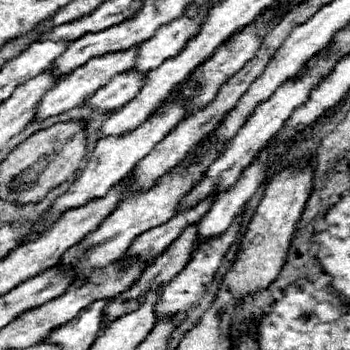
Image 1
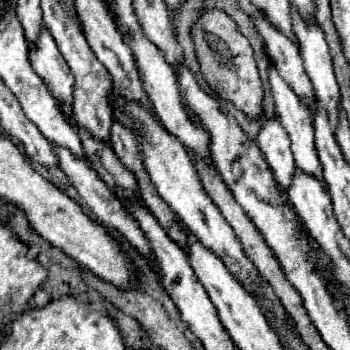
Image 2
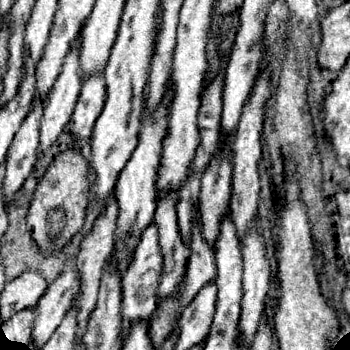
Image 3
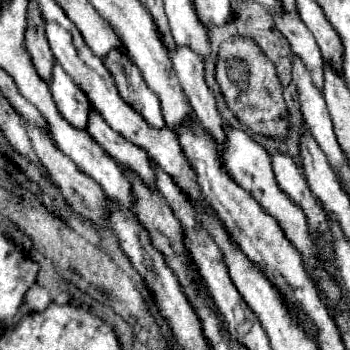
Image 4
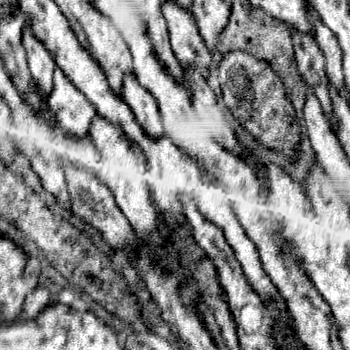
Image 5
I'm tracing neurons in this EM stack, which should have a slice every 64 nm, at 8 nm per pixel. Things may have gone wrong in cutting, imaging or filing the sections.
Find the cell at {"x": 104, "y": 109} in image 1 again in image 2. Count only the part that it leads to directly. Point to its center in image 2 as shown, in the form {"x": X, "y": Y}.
{"x": 273, "y": 141}

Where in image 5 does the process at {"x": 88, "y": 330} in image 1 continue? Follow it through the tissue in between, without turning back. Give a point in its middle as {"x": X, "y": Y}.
{"x": 73, "y": 112}

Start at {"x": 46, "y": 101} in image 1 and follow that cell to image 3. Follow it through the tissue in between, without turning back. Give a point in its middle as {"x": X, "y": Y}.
{"x": 64, "y": 96}

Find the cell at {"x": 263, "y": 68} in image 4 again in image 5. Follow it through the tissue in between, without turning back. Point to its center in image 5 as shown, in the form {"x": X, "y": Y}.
{"x": 254, "y": 96}

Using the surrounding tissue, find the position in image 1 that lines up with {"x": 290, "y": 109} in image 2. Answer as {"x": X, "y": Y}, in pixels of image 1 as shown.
{"x": 87, "y": 75}

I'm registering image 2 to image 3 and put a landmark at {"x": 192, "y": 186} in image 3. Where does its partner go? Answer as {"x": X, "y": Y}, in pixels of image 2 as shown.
{"x": 155, "y": 179}

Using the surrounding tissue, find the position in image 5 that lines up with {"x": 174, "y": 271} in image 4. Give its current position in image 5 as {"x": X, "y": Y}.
{"x": 179, "y": 272}

